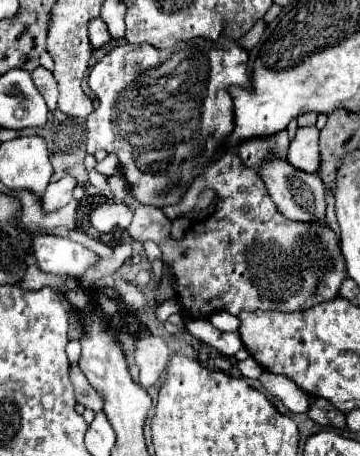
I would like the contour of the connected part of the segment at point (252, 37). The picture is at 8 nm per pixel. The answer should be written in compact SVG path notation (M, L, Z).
M259 19L257 21L257 25L253 25L241 39L239 39L239 43L243 43L243 45L247 45L249 49L253 49L259 41L261 41L261 35L263 35L263 31L265 31L265 21L263 19Z

